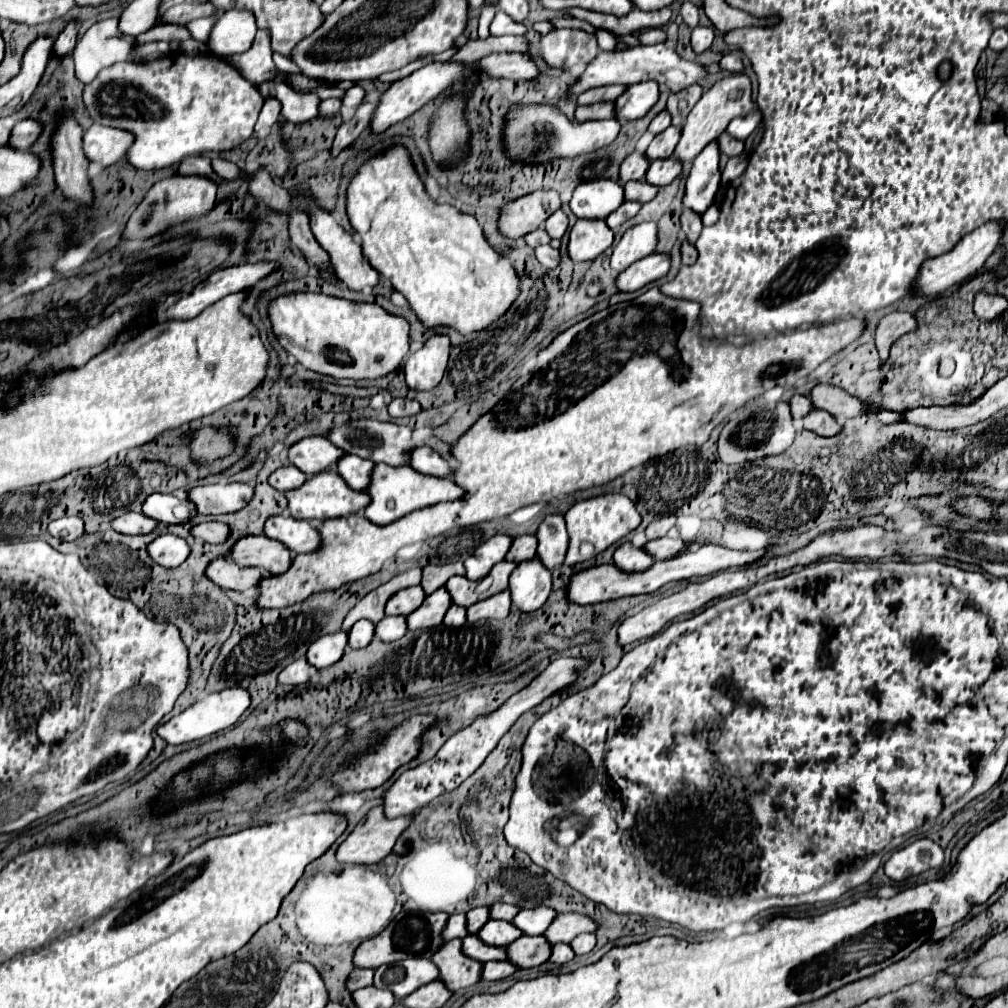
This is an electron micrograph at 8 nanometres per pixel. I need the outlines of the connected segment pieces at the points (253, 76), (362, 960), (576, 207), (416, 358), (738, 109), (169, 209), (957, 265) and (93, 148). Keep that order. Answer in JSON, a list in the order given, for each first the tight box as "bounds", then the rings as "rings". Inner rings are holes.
[{"bounds":[226,30,278,85],"rings":[[[258,30],[250,51],[236,57],[226,57],[226,61],[234,63],[252,85],[272,81],[278,75],[278,69],[272,61],[270,35],[265,30]]]},{"bounds":[354,911,448,969],"rings":[[[402,911],[396,915],[396,919],[370,941],[364,941],[354,955],[354,963],[358,967],[370,967],[378,969],[380,965],[394,963],[398,959],[416,957],[416,959],[432,959],[432,955],[442,947],[444,937],[442,931],[446,927],[448,913],[422,913],[422,911]]]},{"bounds":[570,179,624,219],"rings":[[[596,179],[580,183],[570,201],[570,209],[578,219],[606,219],[624,197],[620,197],[620,185],[610,179]]]},{"bounds":[404,335,450,391],"rings":[[[434,335],[424,343],[424,347],[418,353],[412,353],[404,363],[408,389],[432,391],[446,371],[448,351],[450,339]]]},{"bounds":[674,73,754,161],"rings":[[[740,73],[740,75],[732,75],[732,77],[726,77],[726,79],[720,79],[716,81],[704,95],[702,99],[694,105],[694,109],[690,111],[688,119],[686,119],[686,125],[682,129],[682,137],[676,145],[676,151],[674,155],[680,159],[680,161],[692,161],[710,141],[716,139],[716,135],[724,133],[724,127],[728,127],[728,123],[738,117],[738,115],[744,115],[748,113],[750,109],[754,109],[754,101],[752,101],[752,85],[750,85],[750,79]]]},{"bounds":[124,175,218,239],"rings":[[[172,175],[168,179],[154,183],[154,187],[144,197],[144,201],[128,219],[124,229],[124,239],[148,239],[158,235],[170,223],[198,219],[206,215],[216,203],[216,189],[218,189],[218,183],[202,175]]]},{"bounds":[914,221,1002,295],"rings":[[[990,221],[978,227],[974,233],[962,237],[950,253],[942,257],[934,257],[926,261],[926,265],[922,265],[920,275],[918,275],[918,285],[914,285],[914,293],[916,295],[940,295],[952,289],[954,285],[958,285],[960,281],[964,281],[966,277],[974,275],[984,265],[984,261],[994,253],[1000,237],[1002,237],[1002,221]]]},{"bounds":[82,125,130,167],"rings":[[[92,125],[82,135],[82,149],[90,163],[100,163],[104,167],[114,165],[120,157],[124,157],[130,147],[130,133],[122,129],[110,129],[102,125]]]}]

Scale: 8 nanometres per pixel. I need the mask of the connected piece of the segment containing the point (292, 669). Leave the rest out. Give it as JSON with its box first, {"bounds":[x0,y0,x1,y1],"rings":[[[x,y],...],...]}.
{"bounds":[278,659,310,685],"rings":[[[298,659],[294,663],[290,663],[280,675],[278,681],[284,685],[302,685],[310,679],[310,665],[306,659]]]}

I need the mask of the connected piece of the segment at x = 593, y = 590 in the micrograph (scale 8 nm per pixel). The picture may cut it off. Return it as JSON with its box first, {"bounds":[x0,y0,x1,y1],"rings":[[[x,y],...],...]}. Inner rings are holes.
{"bounds":[568,545,764,605],"rings":[[[704,545],[704,547],[698,547],[698,549],[688,549],[688,551],[680,553],[678,557],[672,557],[672,559],[666,559],[666,561],[656,561],[646,571],[626,573],[626,571],[620,571],[616,565],[600,565],[600,567],[592,567],[592,569],[584,569],[584,571],[576,573],[570,579],[568,597],[570,597],[570,601],[574,601],[578,605],[594,605],[594,603],[602,603],[602,601],[628,597],[628,595],[654,593],[654,591],[658,591],[660,587],[664,587],[666,583],[672,583],[672,581],[682,581],[682,579],[690,579],[690,577],[718,573],[718,571],[724,571],[724,569],[750,565],[750,563],[758,561],[762,555],[764,555],[764,549],[760,549],[760,551],[732,551],[732,549],[726,549],[726,547],[720,547],[720,545]]]}

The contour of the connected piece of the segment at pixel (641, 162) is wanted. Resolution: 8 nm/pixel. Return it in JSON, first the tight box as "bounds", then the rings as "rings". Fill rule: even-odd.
{"bounds":[620,151,650,185],"rings":[[[638,151],[630,153],[620,165],[620,183],[624,185],[630,179],[636,179],[636,181],[644,179],[648,165],[650,165],[650,161],[644,153],[638,153]]]}

